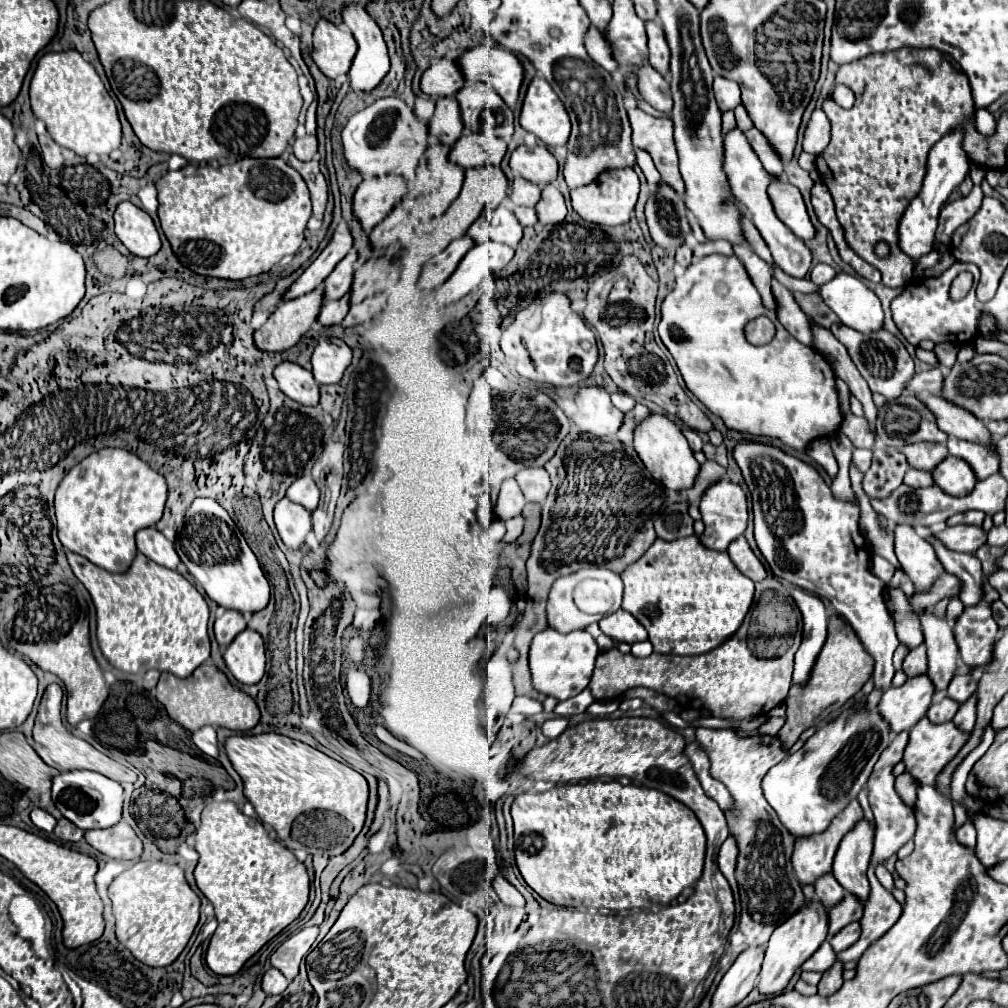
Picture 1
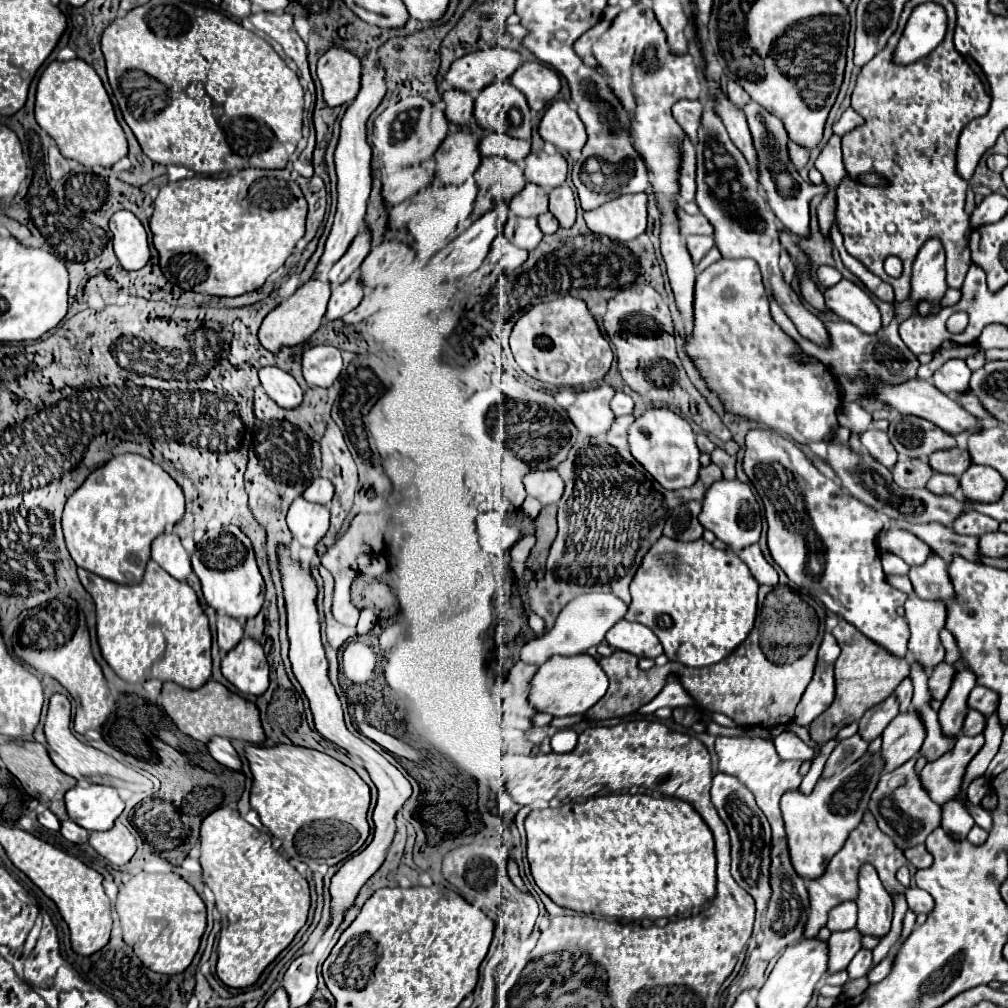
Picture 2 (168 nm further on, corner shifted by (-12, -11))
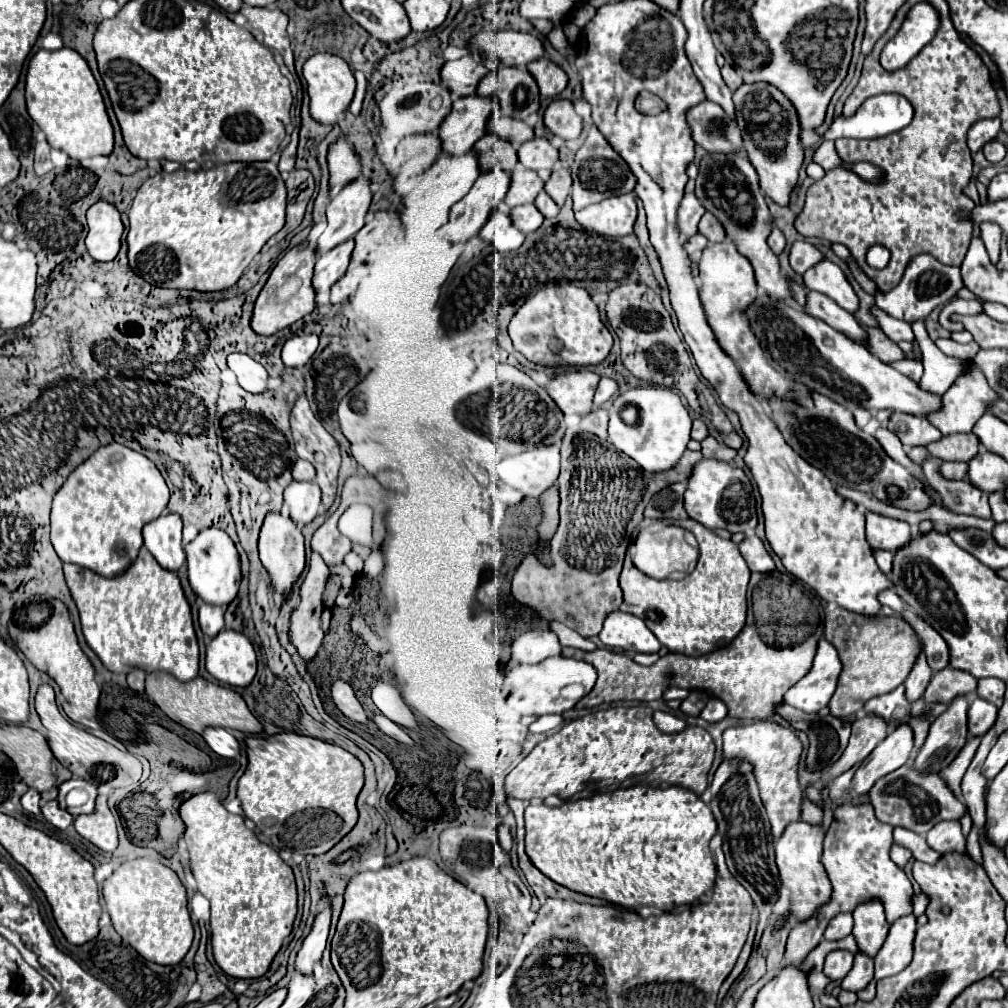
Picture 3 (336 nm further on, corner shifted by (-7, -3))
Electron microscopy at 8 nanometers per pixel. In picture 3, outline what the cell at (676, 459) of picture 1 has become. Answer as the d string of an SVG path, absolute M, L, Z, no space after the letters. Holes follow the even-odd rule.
M639 387L639 389L621 393L613 403L611 419L609 419L609 441L619 451L635 459L645 471L665 473L673 469L679 463L679 459L683 457L683 453L687 451L687 443L691 441L689 433L691 433L691 417L687 409L683 407L681 397L671 389ZM627 405L635 405L639 411L639 419L635 427L625 425L621 419L621 411Z

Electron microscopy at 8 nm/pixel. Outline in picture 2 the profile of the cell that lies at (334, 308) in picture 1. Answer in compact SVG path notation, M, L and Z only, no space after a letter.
M360 271L356 275L350 275L344 283L340 285L330 285L330 301L328 301L328 311L326 311L326 319L340 319L344 313L352 311L364 293L364 287L360 283Z

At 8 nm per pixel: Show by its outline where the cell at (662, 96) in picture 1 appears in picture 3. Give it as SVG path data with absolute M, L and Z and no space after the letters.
M701 101L701 103L697 103L695 107L691 107L691 109L687 111L687 123L689 123L689 127L691 127L691 137L693 137L693 141L695 141L697 145L701 145L705 151L709 151L709 153L725 153L725 155L727 155L727 153L733 153L733 151L741 151L741 153L745 155L737 123L735 123L733 119L727 119L725 111L723 111L717 103L711 103L711 101Z

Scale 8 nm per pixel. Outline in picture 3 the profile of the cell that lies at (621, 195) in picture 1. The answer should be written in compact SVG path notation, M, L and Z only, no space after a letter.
M635 193L609 197L575 213L575 219L587 229L607 237L625 237L633 233L637 219Z

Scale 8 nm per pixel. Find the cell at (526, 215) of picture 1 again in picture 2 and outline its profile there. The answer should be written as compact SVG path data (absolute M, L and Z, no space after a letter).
M548 211L548 213L544 213L544 215L540 215L538 217L538 225L540 225L540 229L542 229L542 233L556 233L556 229L560 227L560 223L558 223L558 219Z

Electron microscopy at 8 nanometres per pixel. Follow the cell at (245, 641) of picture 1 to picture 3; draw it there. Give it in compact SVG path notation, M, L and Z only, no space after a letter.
M223 629L211 645L207 645L207 653L205 653L205 667L207 671L219 679L221 683L225 685L231 685L231 687L247 687L255 673L257 673L257 653L251 645L251 641L239 633L239 631L229 631L229 629Z

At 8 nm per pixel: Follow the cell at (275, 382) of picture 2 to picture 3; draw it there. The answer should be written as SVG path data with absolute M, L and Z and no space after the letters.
M231 353L227 357L229 369L237 375L239 385L249 393L265 393L269 391L269 373L265 365L257 363L253 357L245 353Z

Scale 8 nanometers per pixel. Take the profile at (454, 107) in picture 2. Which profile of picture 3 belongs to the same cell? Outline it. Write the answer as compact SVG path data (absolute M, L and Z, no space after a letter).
M469 53L457 61L447 61L441 69L441 81L455 97L471 97L487 71L485 61L477 53Z

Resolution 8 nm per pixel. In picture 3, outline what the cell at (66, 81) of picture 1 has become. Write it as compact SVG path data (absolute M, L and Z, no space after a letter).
M63 47L59 51L37 51L33 59L29 61L27 69L27 87L25 87L25 99L27 99L27 111L31 119L43 129L47 135L47 141L53 149L65 151L71 159L87 159L95 155L109 155L113 151L113 125L109 121L109 115L105 111L105 103L99 91L99 85L87 65L87 61L73 49Z

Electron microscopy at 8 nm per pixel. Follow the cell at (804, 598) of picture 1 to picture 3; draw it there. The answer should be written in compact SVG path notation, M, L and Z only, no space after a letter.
M821 637L811 671L787 691L785 703L805 713L817 713L819 709L827 707L839 673L841 661L837 651L825 637Z

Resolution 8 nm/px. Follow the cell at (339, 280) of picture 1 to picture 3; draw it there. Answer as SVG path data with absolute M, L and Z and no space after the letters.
M357 179L343 187L343 191L327 207L327 229L319 237L317 253L323 255L337 245L353 239L365 225L365 215L371 205L371 189L367 179Z

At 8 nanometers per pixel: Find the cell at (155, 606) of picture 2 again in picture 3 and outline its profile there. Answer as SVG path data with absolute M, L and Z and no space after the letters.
M145 547L135 563L113 579L105 579L73 563L65 563L63 569L71 595L79 607L87 645L109 671L121 673L123 667L135 667L145 673L167 671L179 681L197 677L199 645L191 605L185 599L179 577L163 569Z

